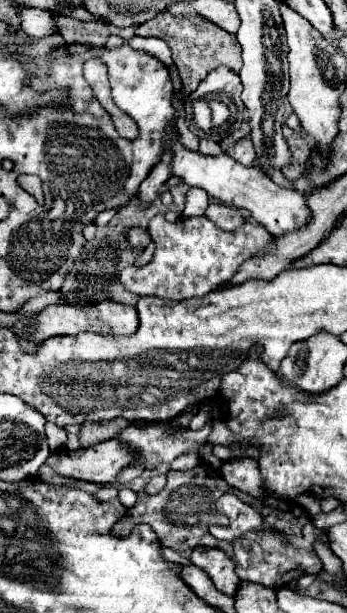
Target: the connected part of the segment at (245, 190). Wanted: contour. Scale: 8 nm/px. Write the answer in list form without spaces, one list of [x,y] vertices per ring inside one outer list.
[[[176,142],[176,158],[172,162],[172,176],[182,178],[190,186],[204,188],[212,198],[236,208],[244,208],[250,216],[262,224],[270,234],[288,234],[290,230],[300,230],[310,222],[310,210],[306,206],[306,194],[296,190],[286,190],[274,184],[258,166],[240,166],[228,154],[222,156],[204,156],[200,152],[186,150],[180,142]]]

